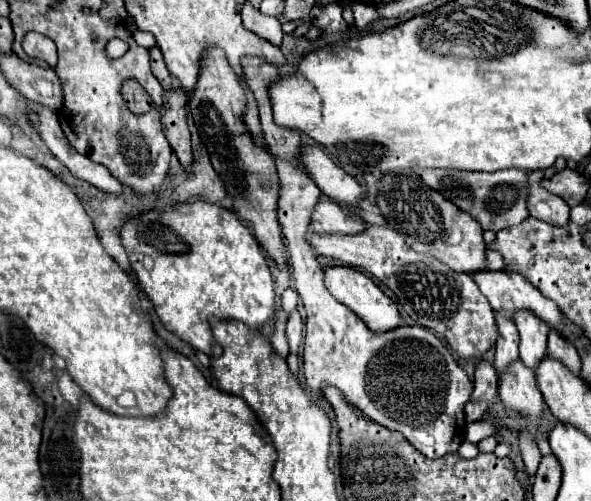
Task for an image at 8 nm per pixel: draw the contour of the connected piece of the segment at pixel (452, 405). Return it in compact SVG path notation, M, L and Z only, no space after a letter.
M244 58L244 74L258 102L266 144L278 166L282 186L278 220L288 240L296 290L306 308L304 376L308 388L318 398L324 398L324 386L338 388L366 418L388 430L400 432L426 458L442 458L456 452L464 442L464 404L472 394L470 378L456 364L452 352L430 330L422 326L402 326L388 334L372 334L350 308L340 304L326 290L324 268L320 266L316 250L306 240L314 206L320 200L320 188L300 170L300 166L296 166L300 132L278 126L272 118L270 84L280 80L278 70L272 70L272 66L260 62L260 58Z

